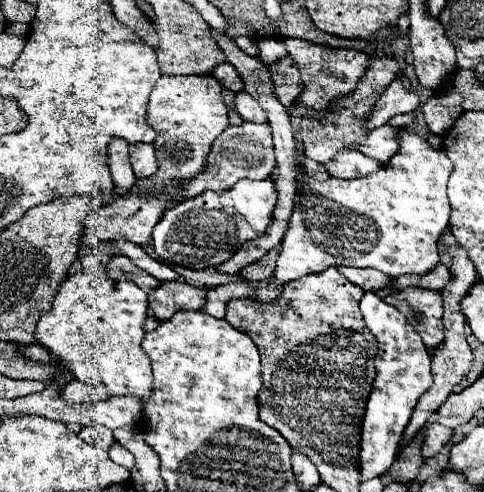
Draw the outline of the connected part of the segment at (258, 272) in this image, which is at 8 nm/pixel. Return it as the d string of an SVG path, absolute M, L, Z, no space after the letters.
M276 249L268 251L260 261L244 267L240 271L240 277L246 279L246 281L254 281L254 283L270 279L274 275L274 269L276 269L276 257L278 257L278 251Z

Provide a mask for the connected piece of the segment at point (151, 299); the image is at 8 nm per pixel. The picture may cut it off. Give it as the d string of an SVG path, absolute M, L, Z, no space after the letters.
M168 281L168 283L158 283L158 287L152 289L152 293L148 295L148 305L152 315L156 315L160 321L166 321L176 311L202 309L204 297L206 297L204 289L180 281Z

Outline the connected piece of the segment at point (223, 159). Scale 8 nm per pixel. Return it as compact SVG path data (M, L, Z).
M242 123L238 127L224 129L214 139L210 159L208 159L208 167L206 167L204 173L196 175L184 187L166 187L164 191L170 193L174 201L182 201L182 199L196 197L196 195L200 195L208 189L212 189L212 191L230 189L240 179L266 179L266 177L272 175L274 167L276 167L276 157L274 157L270 127L268 125L258 125L258 123Z

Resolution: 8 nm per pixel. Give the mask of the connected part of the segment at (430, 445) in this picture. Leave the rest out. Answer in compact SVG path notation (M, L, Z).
M438 421L428 423L426 437L424 437L424 443L422 443L422 455L424 457L434 457L452 439L452 435L454 435L454 431L440 425Z

